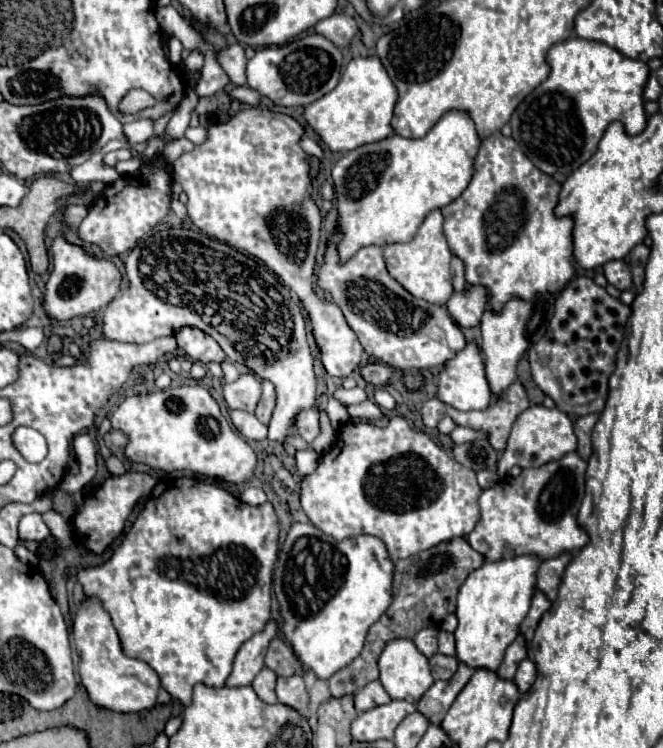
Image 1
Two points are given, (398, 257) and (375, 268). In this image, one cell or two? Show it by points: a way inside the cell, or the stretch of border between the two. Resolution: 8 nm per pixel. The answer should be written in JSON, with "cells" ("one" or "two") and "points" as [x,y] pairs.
{"cells":"two","points":[[383,247],[383,259],[388,272],[412,296],[445,307]]}

